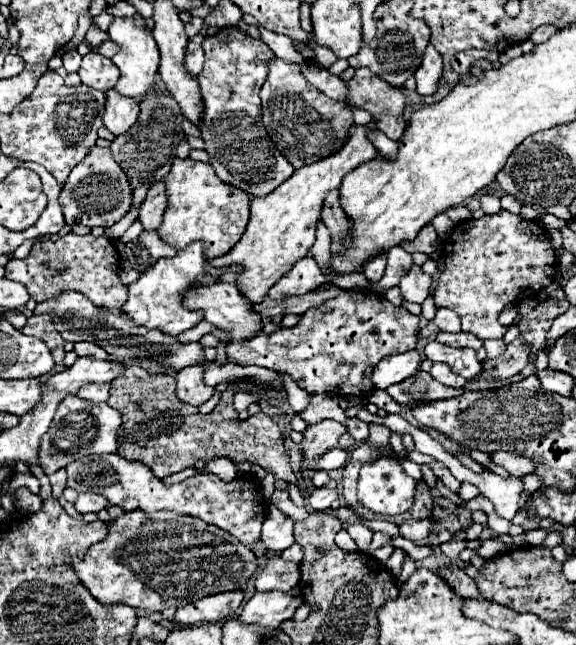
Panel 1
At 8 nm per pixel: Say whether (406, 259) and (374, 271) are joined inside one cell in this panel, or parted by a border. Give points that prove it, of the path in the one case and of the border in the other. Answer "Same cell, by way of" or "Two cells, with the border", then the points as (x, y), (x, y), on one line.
Two cells, with the border (376, 283), (378, 283), (384, 277), (385, 269), (387, 266), (386, 254)

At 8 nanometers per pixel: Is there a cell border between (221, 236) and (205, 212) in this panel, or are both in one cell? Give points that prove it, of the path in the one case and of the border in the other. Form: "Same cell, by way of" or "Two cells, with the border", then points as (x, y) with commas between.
Same cell, by way of (210, 225)

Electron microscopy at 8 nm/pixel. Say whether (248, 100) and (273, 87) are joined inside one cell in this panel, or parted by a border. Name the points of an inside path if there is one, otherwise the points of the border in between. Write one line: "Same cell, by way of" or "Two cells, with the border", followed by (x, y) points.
Two cells, with the border (275, 57), (272, 58), (271, 62), (268, 62), (268, 75), (259, 93), (262, 122), (276, 148), (294, 167)

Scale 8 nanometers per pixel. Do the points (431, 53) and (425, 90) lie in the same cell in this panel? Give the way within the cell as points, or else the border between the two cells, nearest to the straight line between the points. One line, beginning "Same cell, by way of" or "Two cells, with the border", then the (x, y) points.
Same cell, by way of (429, 66), (427, 81)

